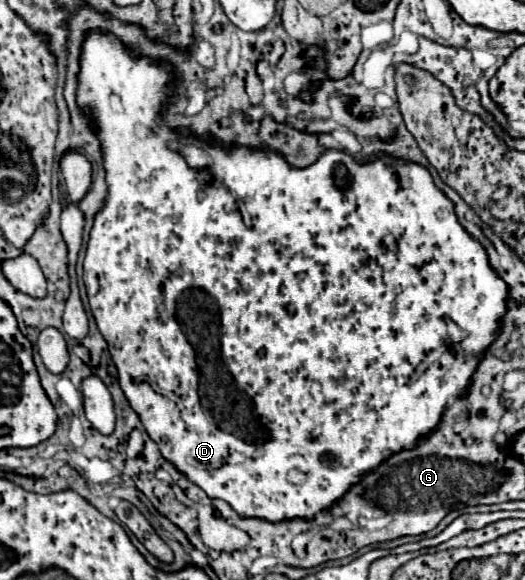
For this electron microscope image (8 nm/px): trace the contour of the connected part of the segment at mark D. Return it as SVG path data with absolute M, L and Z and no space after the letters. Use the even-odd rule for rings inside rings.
M87 33L81 63L89 87L79 87L77 101L89 109L89 117L97 127L109 185L105 207L97 213L91 229L83 281L93 317L109 343L111 359L119 371L119 385L129 405L139 415L147 435L159 445L161 455L209 497L227 501L241 517L259 517L275 523L293 517L313 517L329 509L351 485L373 471L383 457L411 449L423 433L431 433L431 429L439 425L447 397L463 397L463 393L467 393L467 385L471 383L469 375L479 363L477 355L491 343L491 337L495 337L499 319L507 309L507 283L489 267L485 249L459 225L453 203L435 187L425 167L391 157L357 165L353 157L343 151L327 151L315 165L291 169L291 165L283 161L281 155L275 157L275 153L251 153L251 149L223 149L217 145L217 167L223 169L223 183L221 187L213 187L215 167L213 171L189 169L183 157L169 149L169 129L159 119L159 109L167 99L167 81L173 79L171 65L157 65L147 57L133 57L123 45L99 33ZM385 235L391 235L391 245L385 245ZM449 319L467 331L465 343L461 345L465 353L469 353L465 359L461 353L455 353L449 343L451 339L445 327ZM441 345L447 347L445 353L421 373L419 365ZM291 469L305 471L307 479L299 485L291 485L287 481Z

